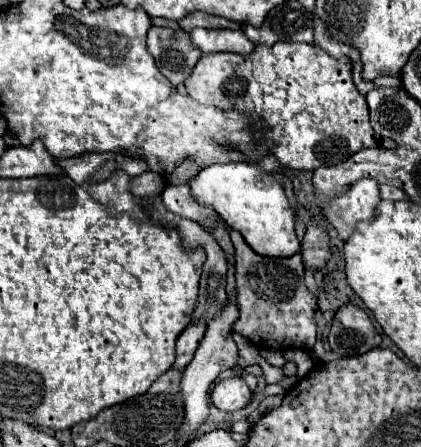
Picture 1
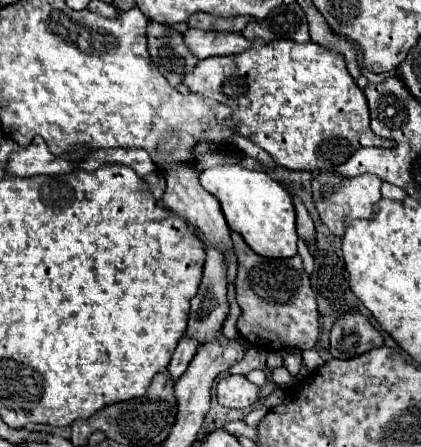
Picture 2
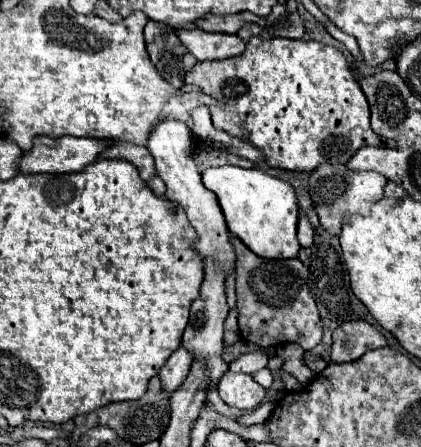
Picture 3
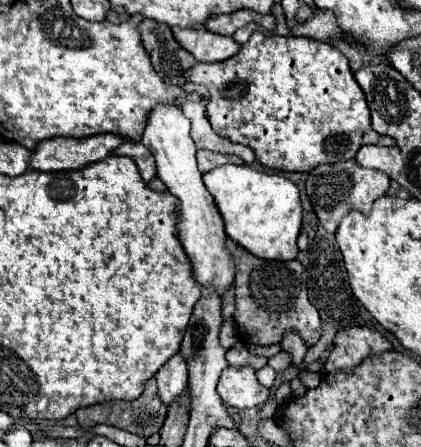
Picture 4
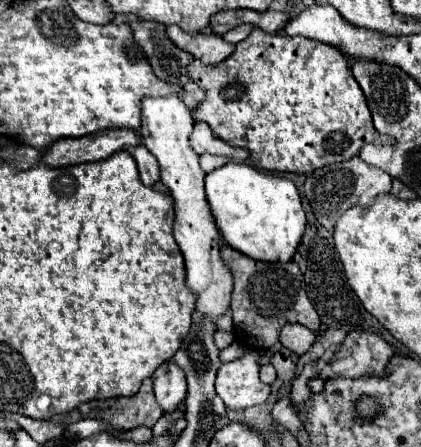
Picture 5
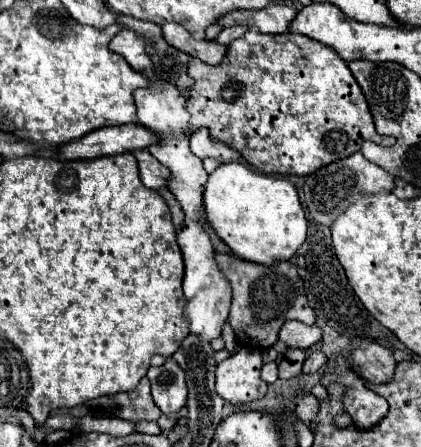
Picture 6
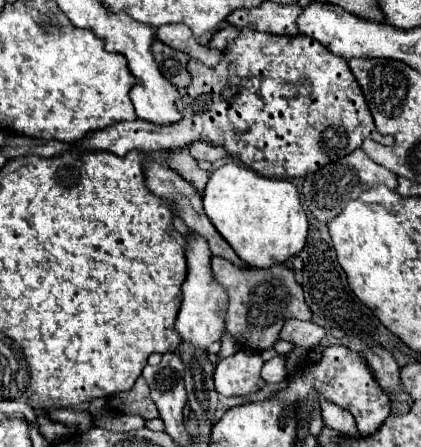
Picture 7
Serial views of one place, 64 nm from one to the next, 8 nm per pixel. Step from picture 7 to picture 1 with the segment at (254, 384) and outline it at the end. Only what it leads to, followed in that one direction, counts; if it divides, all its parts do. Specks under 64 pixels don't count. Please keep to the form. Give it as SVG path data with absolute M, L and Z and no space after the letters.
M242 376L224 378L224 380L216 382L216 386L210 392L212 404L224 412L242 410L250 402L250 398L252 398L252 392L248 390Z

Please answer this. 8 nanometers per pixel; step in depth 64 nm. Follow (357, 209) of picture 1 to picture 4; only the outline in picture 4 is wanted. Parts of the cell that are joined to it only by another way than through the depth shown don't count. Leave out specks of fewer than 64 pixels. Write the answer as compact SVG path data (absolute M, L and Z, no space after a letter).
M352 160L350 162L336 162L336 164L318 166L308 174L308 180L306 180L306 192L310 196L312 208L318 216L318 220L320 220L320 224L332 234L336 232L340 220L348 212L358 210L358 212L368 214L372 210L374 200L384 196L388 186L390 186L390 178L384 172L362 168Z

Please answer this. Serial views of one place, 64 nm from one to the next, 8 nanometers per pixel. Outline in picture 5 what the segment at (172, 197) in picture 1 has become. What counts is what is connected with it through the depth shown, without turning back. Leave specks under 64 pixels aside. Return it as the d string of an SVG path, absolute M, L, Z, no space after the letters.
M178 96L164 98L146 98L142 108L142 144L156 156L160 164L160 180L168 186L170 194L176 202L176 222L174 222L174 238L186 260L186 284L198 294L196 312L202 318L216 320L230 308L232 294L232 272L224 264L220 256L220 230L210 212L210 204L204 192L204 172L198 164L198 154L190 146L190 132L194 120Z

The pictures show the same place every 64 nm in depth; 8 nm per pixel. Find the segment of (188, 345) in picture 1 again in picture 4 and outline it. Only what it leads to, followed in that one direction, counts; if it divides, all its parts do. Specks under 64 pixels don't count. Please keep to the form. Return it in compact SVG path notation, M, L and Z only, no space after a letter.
M180 352L174 354L158 372L158 396L164 400L164 404L170 404L176 396L184 392L188 386L188 368L184 368L184 360L180 360Z

